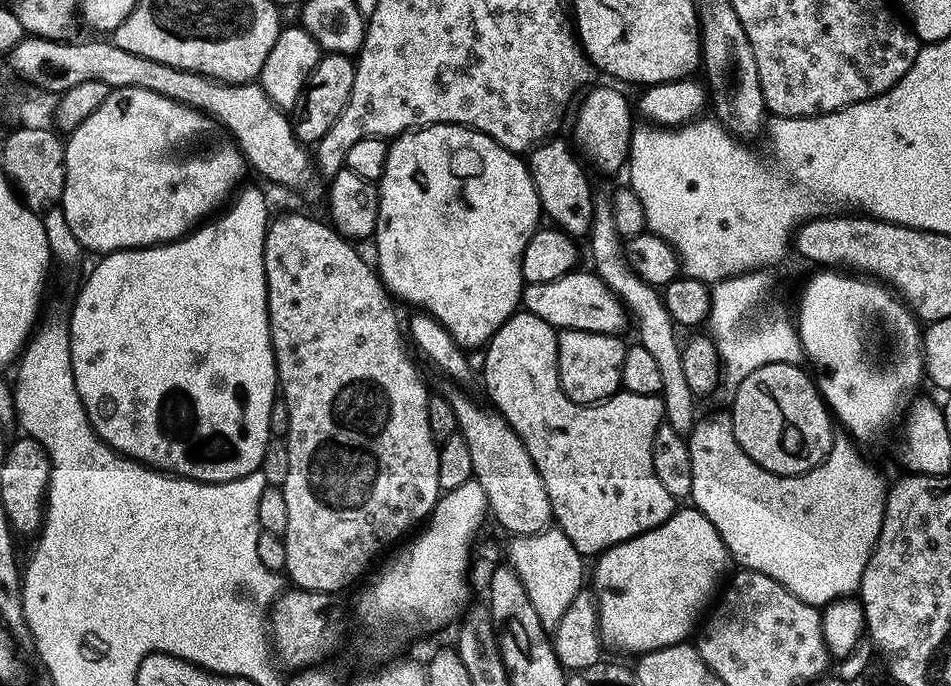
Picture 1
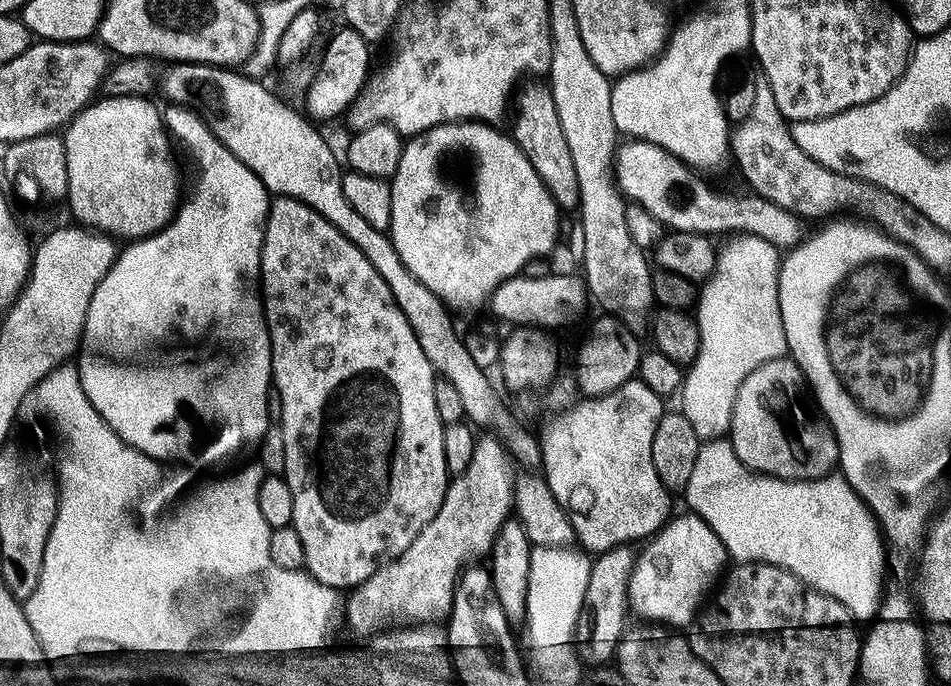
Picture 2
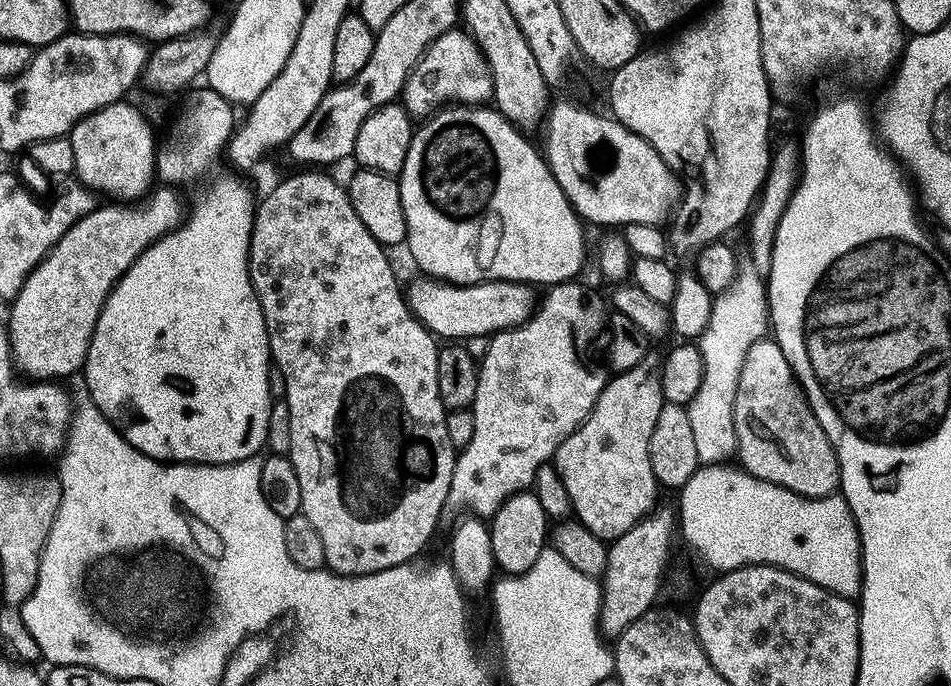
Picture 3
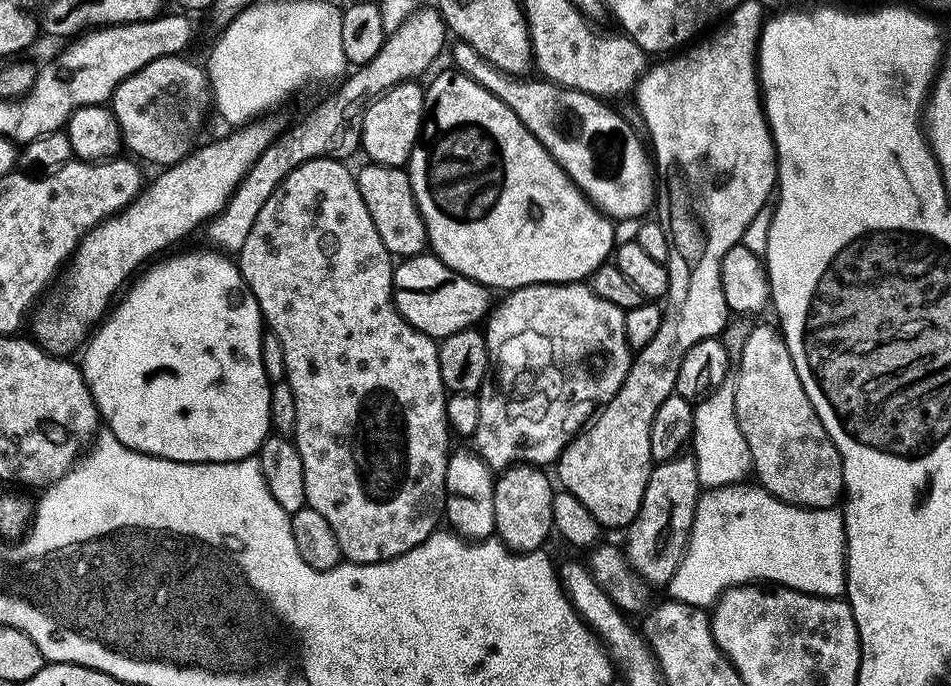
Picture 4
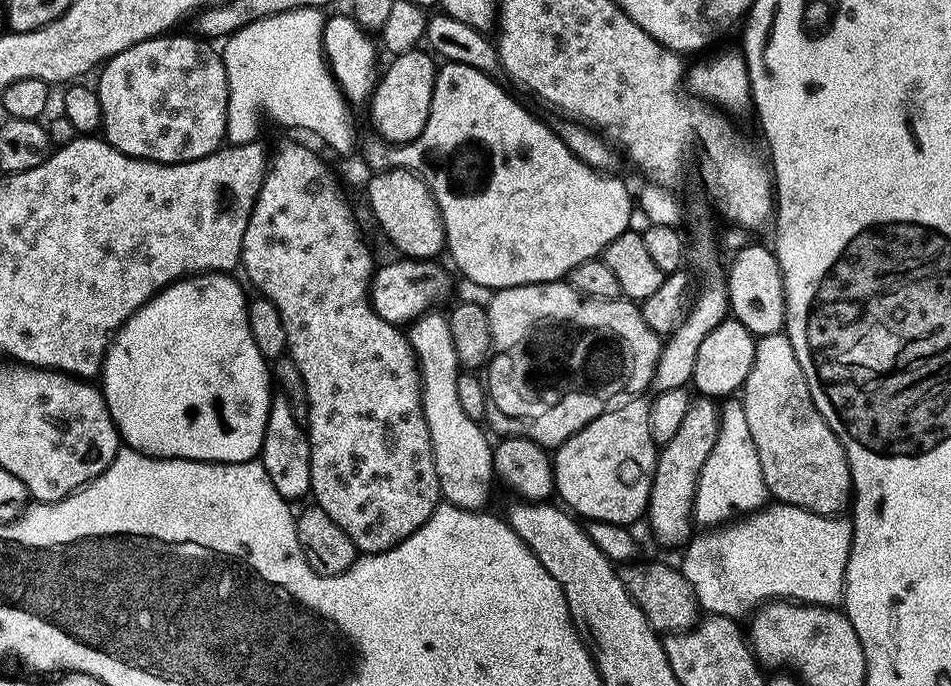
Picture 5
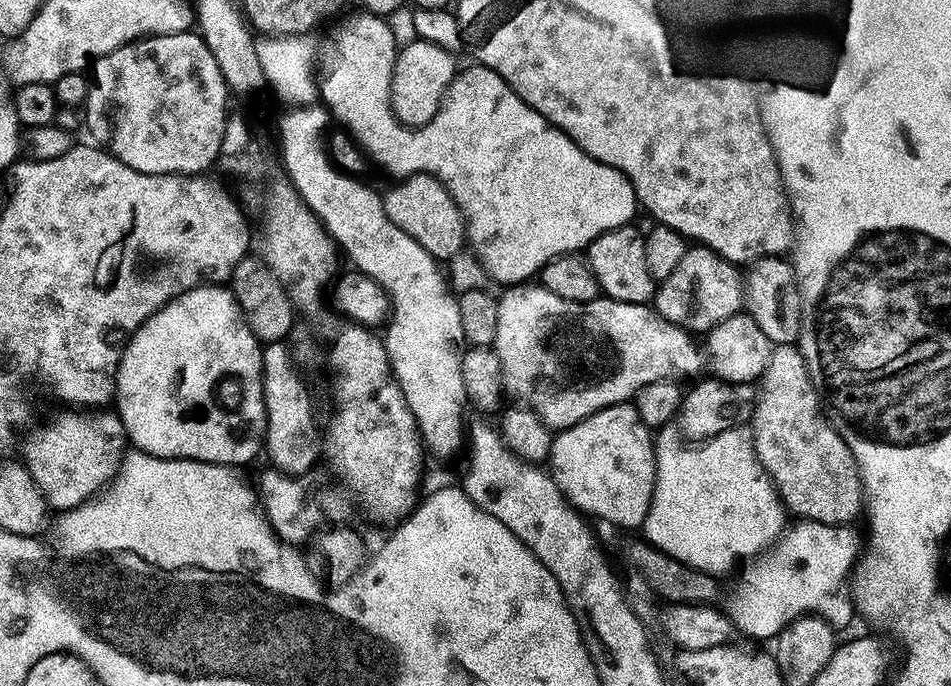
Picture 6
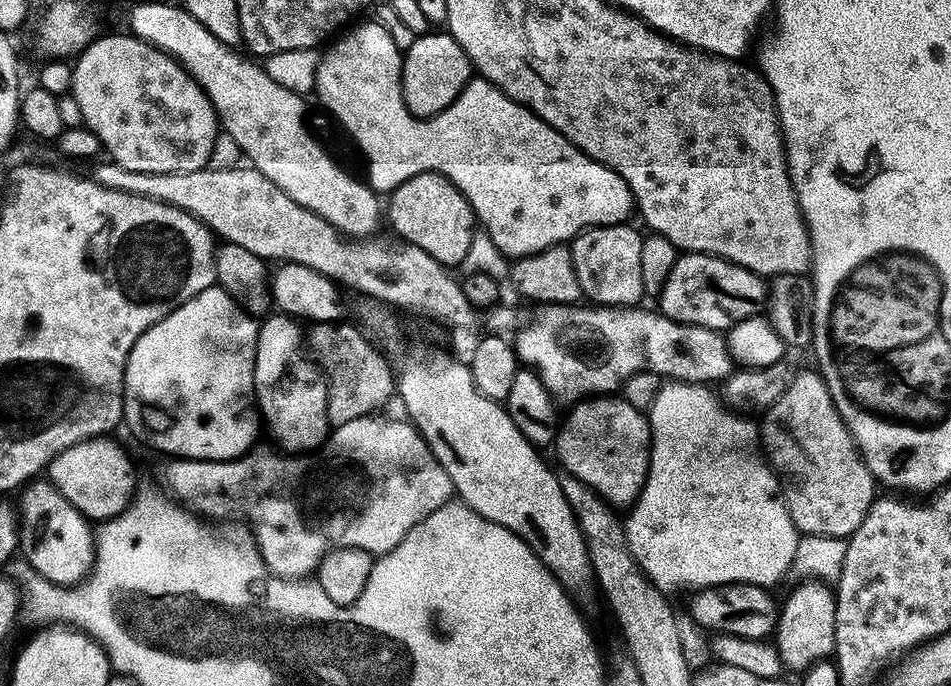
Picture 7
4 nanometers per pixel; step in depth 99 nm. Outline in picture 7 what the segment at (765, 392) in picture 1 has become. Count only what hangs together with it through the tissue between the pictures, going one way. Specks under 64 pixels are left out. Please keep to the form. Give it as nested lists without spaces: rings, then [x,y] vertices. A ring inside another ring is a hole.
[[[797,371],[793,375],[782,398],[778,398],[778,402],[774,402],[774,406],[763,413],[764,425],[759,425],[758,436],[762,441],[763,455],[776,473],[784,505],[788,508],[797,532],[804,536],[825,536],[844,540],[852,536],[858,526],[862,526],[862,518],[866,518],[872,501],[877,499],[878,482],[866,466],[860,449],[848,432],[848,427],[842,422],[830,398],[830,390],[824,385],[824,379],[819,371],[811,371]]]

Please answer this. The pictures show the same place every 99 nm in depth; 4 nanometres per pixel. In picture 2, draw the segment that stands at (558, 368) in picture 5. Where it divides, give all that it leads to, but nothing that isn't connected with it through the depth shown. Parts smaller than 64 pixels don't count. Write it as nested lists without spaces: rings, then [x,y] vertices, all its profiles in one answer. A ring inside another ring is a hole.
[[[484,434],[474,446],[474,458],[460,476],[452,476],[442,506],[422,534],[402,550],[398,558],[383,566],[366,582],[347,593],[343,623],[356,636],[371,638],[397,626],[439,625],[452,609],[456,580],[479,556],[487,557],[500,527],[513,511],[512,492],[517,473],[503,442]]]

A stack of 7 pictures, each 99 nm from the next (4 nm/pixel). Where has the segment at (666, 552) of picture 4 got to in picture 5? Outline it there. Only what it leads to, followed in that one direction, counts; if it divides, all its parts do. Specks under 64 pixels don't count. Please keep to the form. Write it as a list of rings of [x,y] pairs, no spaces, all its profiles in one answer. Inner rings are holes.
[[[712,398],[693,399],[686,410],[682,427],[668,444],[659,449],[646,520],[652,523],[652,532],[664,548],[680,550],[693,539],[696,484],[700,481],[702,466],[706,466],[706,458],[710,458],[720,437],[722,408],[716,404],[719,403]]]

